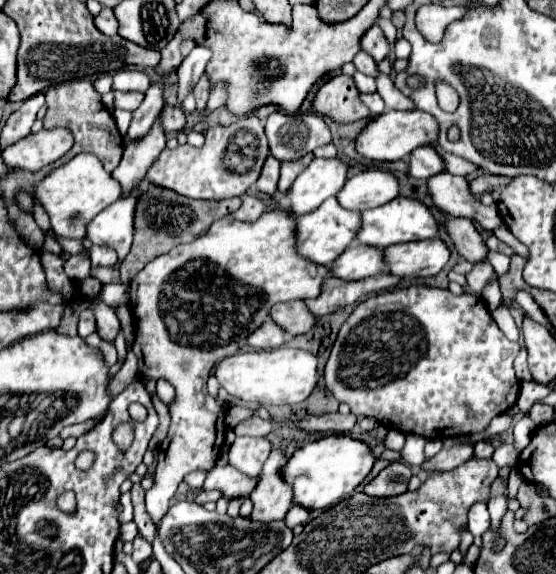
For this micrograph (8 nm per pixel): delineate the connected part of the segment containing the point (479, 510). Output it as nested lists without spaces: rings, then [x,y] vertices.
[[[478,502],[468,512],[468,530],[474,538],[480,538],[490,528],[490,516],[484,502]]]

